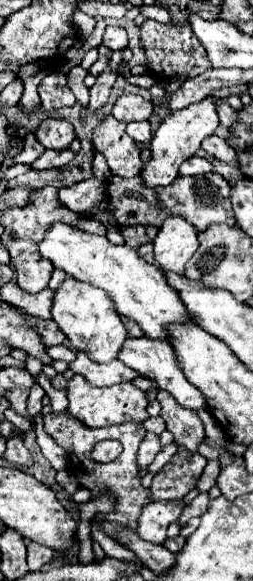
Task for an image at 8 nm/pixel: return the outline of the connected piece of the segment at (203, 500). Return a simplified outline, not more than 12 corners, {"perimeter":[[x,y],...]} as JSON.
{"perimeter":[[200,493],[188,504],[180,518],[183,528],[195,514],[204,514],[209,494]]}

